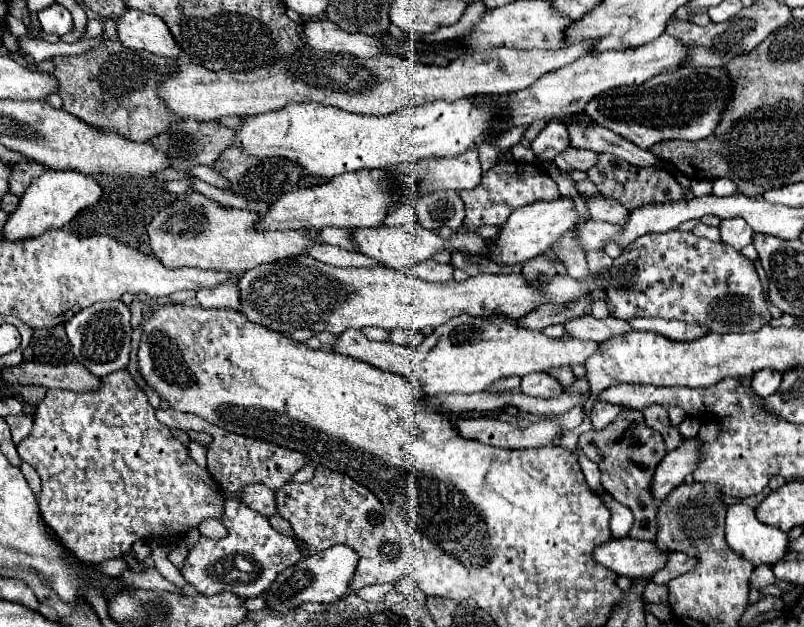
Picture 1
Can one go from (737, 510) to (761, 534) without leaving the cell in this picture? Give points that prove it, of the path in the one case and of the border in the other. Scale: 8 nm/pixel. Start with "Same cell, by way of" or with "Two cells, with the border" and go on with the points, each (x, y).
Same cell, by way of (758, 530)

